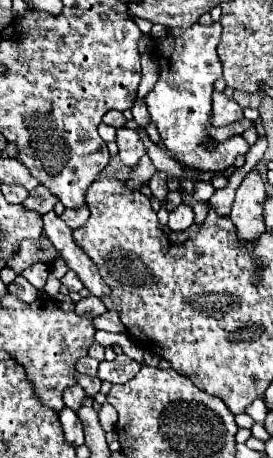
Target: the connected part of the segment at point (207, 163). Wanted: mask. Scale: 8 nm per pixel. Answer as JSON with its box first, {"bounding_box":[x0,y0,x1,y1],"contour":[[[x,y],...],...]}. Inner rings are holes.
{"bounding_box":[143,22,249,170],"contour":[[[195,22],[195,26],[191,26],[191,28],[175,28],[175,30],[169,28],[167,36],[161,42],[157,42],[155,50],[153,50],[153,56],[157,58],[157,64],[159,64],[159,80],[149,90],[149,94],[143,98],[143,102],[147,104],[151,120],[155,122],[165,148],[185,168],[223,170],[223,168],[231,166],[239,154],[247,154],[247,150],[249,150],[249,144],[245,142],[243,136],[231,136],[225,142],[219,142],[219,140],[215,140],[209,134],[209,128],[211,128],[213,82],[217,78],[221,78],[221,62],[219,62],[217,52],[215,52],[219,38],[221,38],[221,24],[219,22],[213,22],[211,26],[203,26],[203,24]],[[207,142],[213,142],[213,148],[207,148],[205,146]]]}

